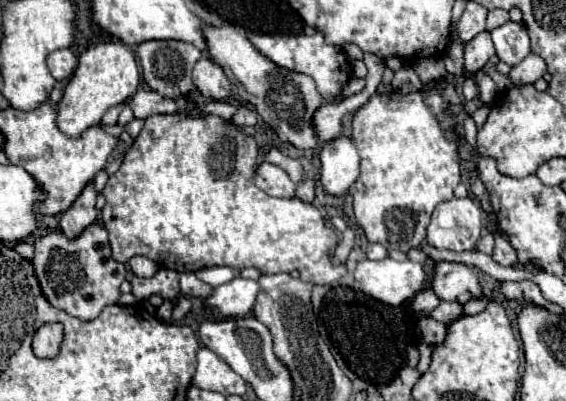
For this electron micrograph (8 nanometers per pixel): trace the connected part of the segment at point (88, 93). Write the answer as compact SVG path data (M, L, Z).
M100 42L86 48L78 58L78 68L70 78L58 104L58 128L68 136L80 136L86 128L98 124L110 106L126 102L136 94L140 72L134 52L124 42Z

